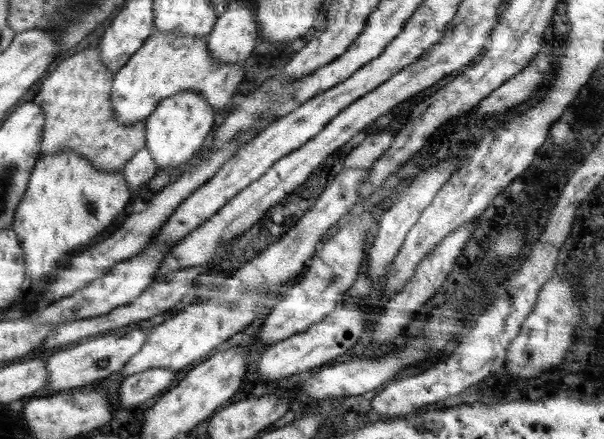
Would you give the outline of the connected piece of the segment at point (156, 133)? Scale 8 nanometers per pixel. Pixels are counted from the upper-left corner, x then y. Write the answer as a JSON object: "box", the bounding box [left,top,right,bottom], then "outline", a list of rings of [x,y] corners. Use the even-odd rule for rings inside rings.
{"box":[145,91,215,170],"outline":[[[187,91],[175,94],[166,98],[152,113],[145,121],[145,146],[158,170],[188,165],[204,148],[204,140],[212,135],[215,112],[199,94]]]}

